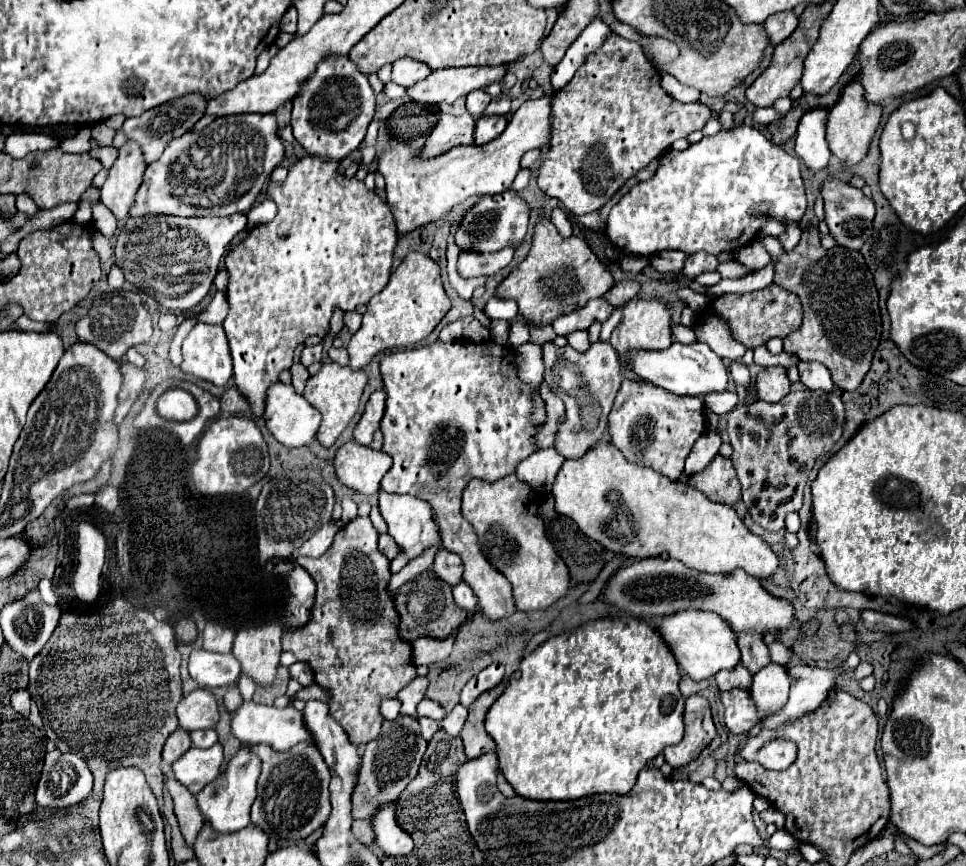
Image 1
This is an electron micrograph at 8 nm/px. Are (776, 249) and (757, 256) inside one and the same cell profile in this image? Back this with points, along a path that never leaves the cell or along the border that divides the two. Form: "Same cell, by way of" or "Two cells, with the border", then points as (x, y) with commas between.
Two cells, with the border (759, 239), (759, 241), (765, 246), (765, 249), (768, 251), (771, 261)

